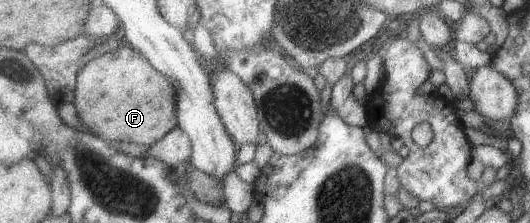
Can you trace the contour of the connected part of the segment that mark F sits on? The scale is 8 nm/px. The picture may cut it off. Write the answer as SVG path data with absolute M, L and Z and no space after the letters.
M129 43L118 45L87 64L79 77L75 105L82 122L94 134L112 143L152 147L181 127L177 86Z

